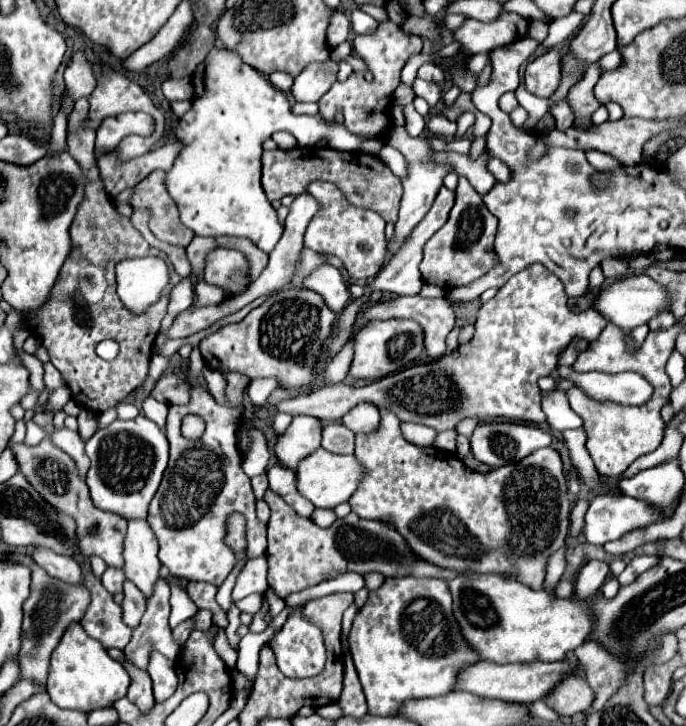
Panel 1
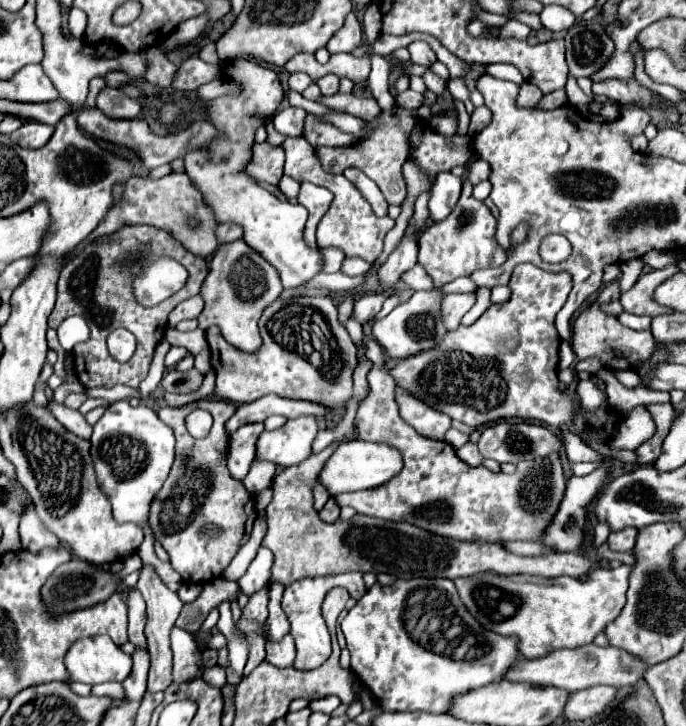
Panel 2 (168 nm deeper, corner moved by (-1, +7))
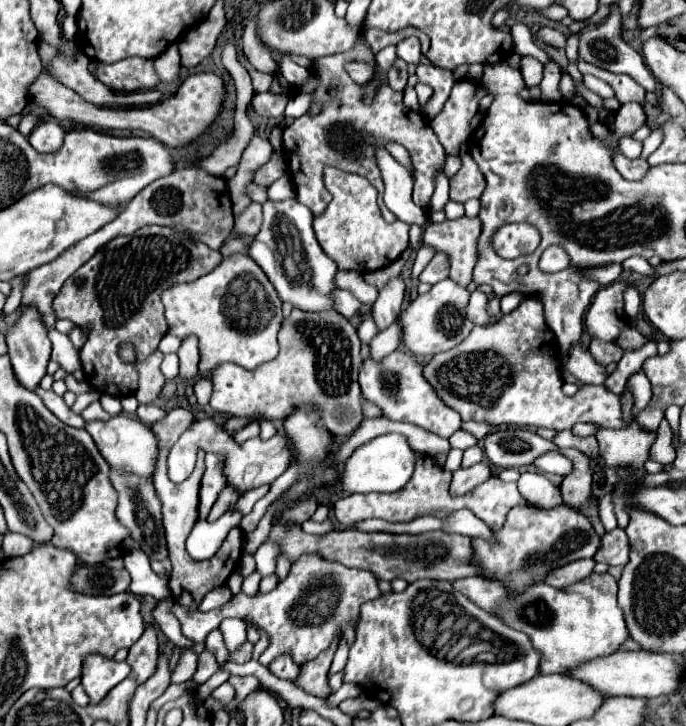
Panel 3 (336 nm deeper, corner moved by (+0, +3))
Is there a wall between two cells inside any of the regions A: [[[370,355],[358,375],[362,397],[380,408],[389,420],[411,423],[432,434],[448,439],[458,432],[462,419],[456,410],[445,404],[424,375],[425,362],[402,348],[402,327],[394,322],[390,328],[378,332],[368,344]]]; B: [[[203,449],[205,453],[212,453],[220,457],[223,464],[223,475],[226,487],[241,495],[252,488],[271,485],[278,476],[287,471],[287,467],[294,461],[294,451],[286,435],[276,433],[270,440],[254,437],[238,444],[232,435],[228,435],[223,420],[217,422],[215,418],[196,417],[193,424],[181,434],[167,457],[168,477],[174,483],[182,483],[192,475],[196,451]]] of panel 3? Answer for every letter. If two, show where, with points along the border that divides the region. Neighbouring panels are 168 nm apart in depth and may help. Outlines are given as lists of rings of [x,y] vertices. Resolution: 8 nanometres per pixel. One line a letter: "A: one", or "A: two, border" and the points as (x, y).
A: two, border (401, 348), (394, 349), (381, 358), (369, 355)
B: one

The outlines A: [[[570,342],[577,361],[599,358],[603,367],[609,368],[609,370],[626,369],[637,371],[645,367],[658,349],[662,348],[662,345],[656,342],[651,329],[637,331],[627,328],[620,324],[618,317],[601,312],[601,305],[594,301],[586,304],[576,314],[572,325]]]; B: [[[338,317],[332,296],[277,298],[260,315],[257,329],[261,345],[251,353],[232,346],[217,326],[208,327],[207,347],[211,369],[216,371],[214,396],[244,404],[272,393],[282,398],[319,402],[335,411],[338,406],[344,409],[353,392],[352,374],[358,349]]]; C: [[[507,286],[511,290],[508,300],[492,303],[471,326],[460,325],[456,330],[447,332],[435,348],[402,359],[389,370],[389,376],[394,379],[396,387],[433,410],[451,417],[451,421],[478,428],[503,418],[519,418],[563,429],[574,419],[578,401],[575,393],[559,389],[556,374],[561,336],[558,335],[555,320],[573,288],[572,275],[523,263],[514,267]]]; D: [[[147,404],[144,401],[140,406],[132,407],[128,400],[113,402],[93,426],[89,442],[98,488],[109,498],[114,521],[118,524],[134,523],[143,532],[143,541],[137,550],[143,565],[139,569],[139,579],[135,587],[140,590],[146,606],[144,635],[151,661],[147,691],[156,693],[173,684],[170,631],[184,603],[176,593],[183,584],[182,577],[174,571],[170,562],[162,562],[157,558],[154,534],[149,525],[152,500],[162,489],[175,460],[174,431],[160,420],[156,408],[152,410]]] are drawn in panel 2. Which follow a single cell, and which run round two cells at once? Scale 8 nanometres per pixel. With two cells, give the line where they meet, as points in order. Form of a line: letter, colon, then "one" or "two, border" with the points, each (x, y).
A: one
B: one
C: one
D: two, border (143, 564), (149, 563), (161, 581), (175, 591)

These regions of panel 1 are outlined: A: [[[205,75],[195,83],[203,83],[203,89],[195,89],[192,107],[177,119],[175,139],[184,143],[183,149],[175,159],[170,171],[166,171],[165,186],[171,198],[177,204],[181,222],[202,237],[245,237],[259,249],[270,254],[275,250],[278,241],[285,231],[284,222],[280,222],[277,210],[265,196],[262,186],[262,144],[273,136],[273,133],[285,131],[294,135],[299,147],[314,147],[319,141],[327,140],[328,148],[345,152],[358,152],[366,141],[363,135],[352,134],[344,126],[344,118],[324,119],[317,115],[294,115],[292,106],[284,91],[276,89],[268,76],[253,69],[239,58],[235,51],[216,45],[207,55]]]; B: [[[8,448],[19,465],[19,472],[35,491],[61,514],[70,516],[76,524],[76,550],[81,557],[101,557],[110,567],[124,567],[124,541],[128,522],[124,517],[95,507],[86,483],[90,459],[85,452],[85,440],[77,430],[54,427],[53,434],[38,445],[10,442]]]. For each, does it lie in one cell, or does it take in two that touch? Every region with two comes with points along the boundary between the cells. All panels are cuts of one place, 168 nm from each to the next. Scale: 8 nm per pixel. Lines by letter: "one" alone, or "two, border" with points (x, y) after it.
A: one
B: two, border (50, 436), (51, 440), (73, 459), (79, 475), (85, 478)

